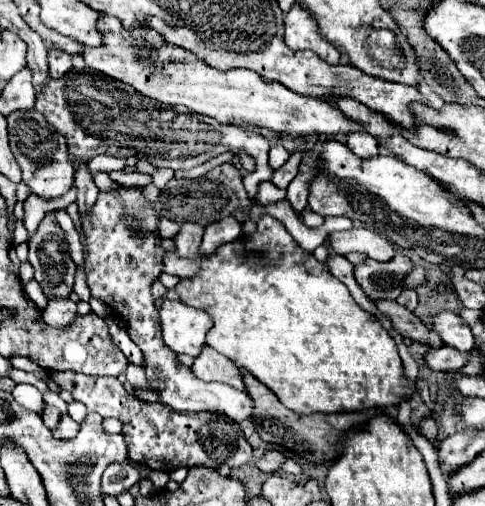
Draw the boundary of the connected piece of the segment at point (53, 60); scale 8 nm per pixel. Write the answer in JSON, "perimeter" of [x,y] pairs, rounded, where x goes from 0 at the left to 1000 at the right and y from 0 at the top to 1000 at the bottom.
{"perimeter":[[[107,97],[99,105],[99,128],[103,128],[103,152],[124,156],[148,136],[148,113],[140,105],[128,105],[124,97]]]}

